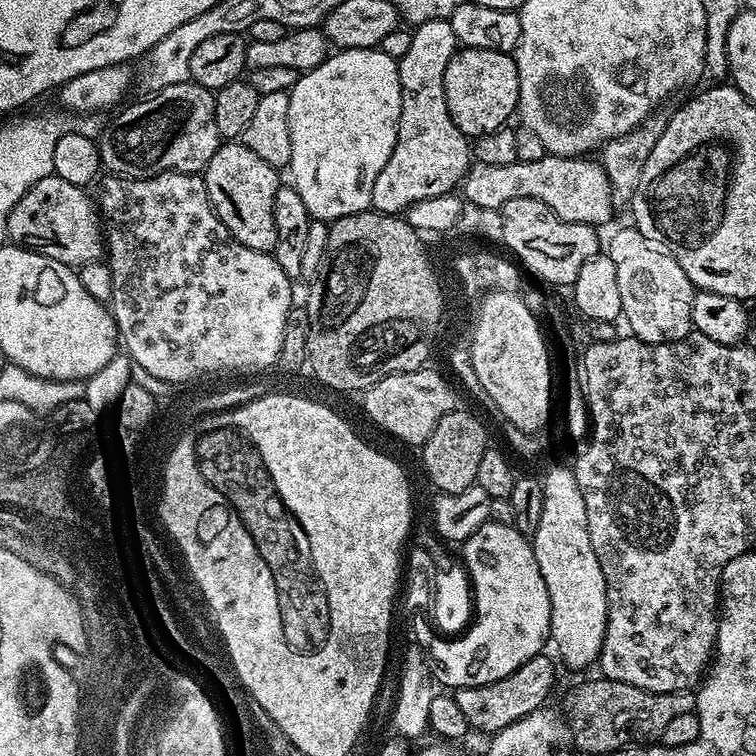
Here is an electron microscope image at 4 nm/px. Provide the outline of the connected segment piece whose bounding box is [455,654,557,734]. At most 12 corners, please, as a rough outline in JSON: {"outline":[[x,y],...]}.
{"outline":[[556,664],[455,693],[469,729],[495,734],[549,703]]}

